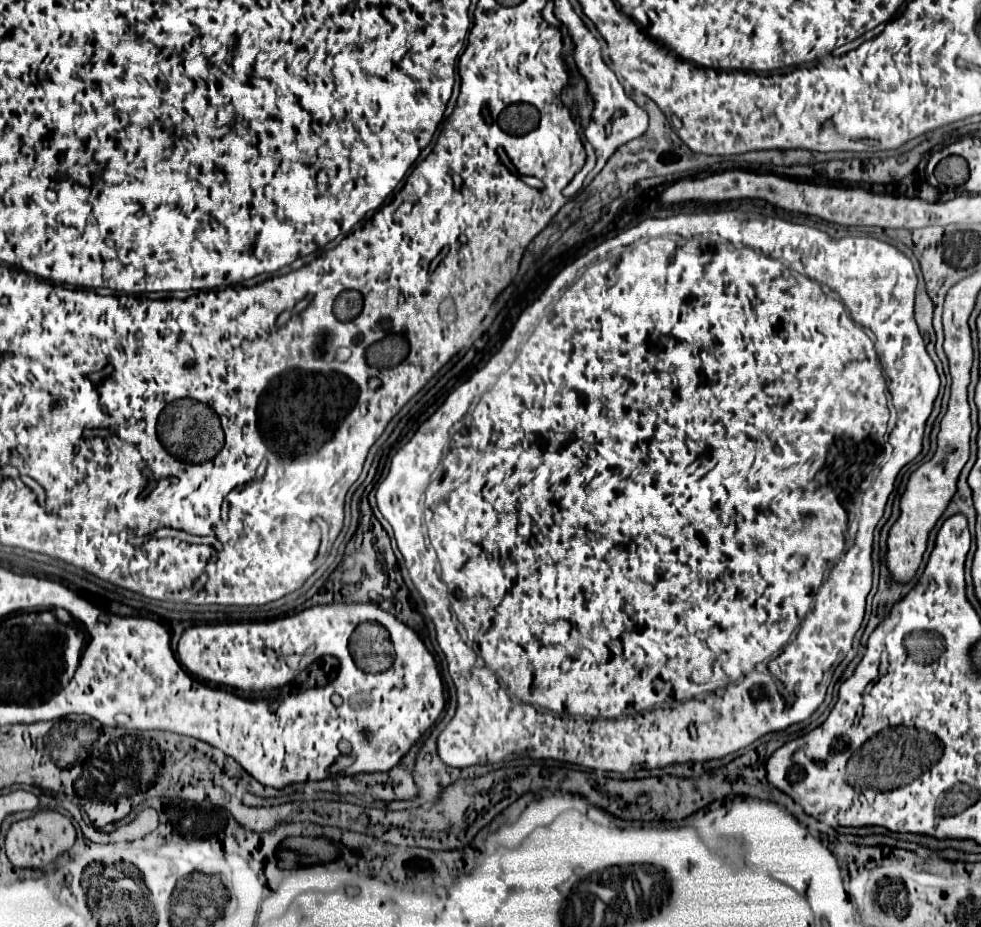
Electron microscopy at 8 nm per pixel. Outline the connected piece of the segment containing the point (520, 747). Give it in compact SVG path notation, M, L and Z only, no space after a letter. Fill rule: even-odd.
M741 210L679 213L663 219L645 218L638 225L622 231L588 251L550 281L542 295L523 310L511 333L486 365L458 386L441 407L415 431L411 441L405 443L395 453L389 475L377 487L375 493L377 507L393 527L397 547L405 559L409 577L415 589L419 591L421 599L425 601L427 613L437 629L439 647L447 657L449 673L457 687L455 715L437 737L437 755L445 765L449 767L491 765L515 759L517 755L527 755L533 759L557 759L583 765L589 769L627 773L635 769L665 767L669 763L721 759L741 747L751 745L765 733L787 729L789 725L811 717L811 713L823 703L835 667L849 653L853 637L861 627L865 613L865 599L871 591L871 579L873 579L873 559L871 559L873 531L879 519L883 517L883 509L889 493L893 491L897 473L901 471L903 465L913 461L921 451L925 421L939 393L941 381L935 371L935 363L927 355L923 337L917 331L914 317L915 287L917 287L917 275L909 257L905 257L899 249L895 249L889 243L883 243L871 236L863 236L862 227L849 228L849 234L843 239L831 239L827 233L809 225L793 223L779 216L767 217ZM799 257L803 271L793 269L793 265L799 263ZM861 465L863 467L873 465L874 468L860 483L859 491L857 490L852 496L855 508L844 508L841 502L845 497L841 495L843 489L835 489L835 483L855 483L853 469L861 469Z

